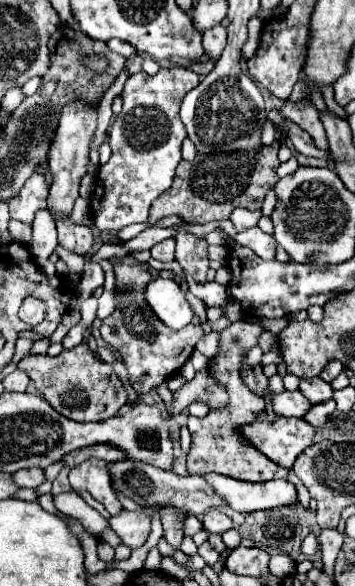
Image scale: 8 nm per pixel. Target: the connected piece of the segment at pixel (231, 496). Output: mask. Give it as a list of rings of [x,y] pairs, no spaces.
[[[214,472],[204,474],[204,480],[232,510],[238,512],[254,512],[254,510],[266,510],[266,508],[298,502],[296,486],[288,480],[242,482]]]

